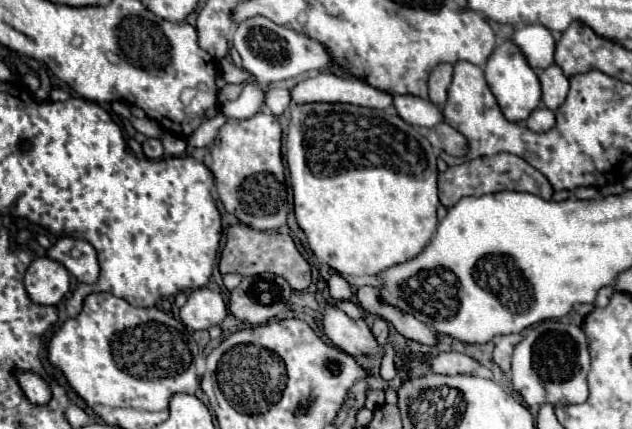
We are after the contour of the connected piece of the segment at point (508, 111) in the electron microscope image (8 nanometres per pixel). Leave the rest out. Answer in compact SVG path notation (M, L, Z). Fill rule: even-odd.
M511 40L503 42L493 50L485 66L485 78L493 96L497 98L497 104L503 116L509 122L527 120L527 116L541 104L541 86L539 86L537 74L531 70L531 66L527 66L527 60L523 58L523 54L519 54L519 48Z

